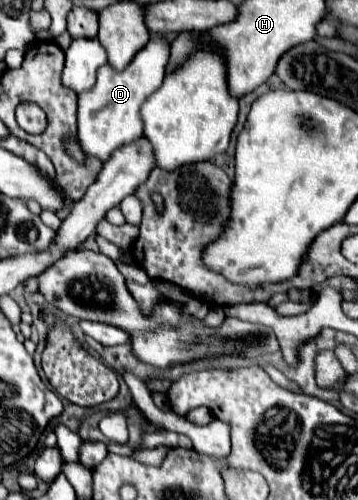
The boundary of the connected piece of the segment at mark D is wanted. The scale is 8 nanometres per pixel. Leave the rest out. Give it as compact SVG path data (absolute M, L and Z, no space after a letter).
M150 39L148 45L136 53L124 71L114 71L112 67L102 65L92 91L78 95L78 143L84 155L106 163L116 149L136 141L142 135L140 105L164 81L168 47L170 43L164 39Z

